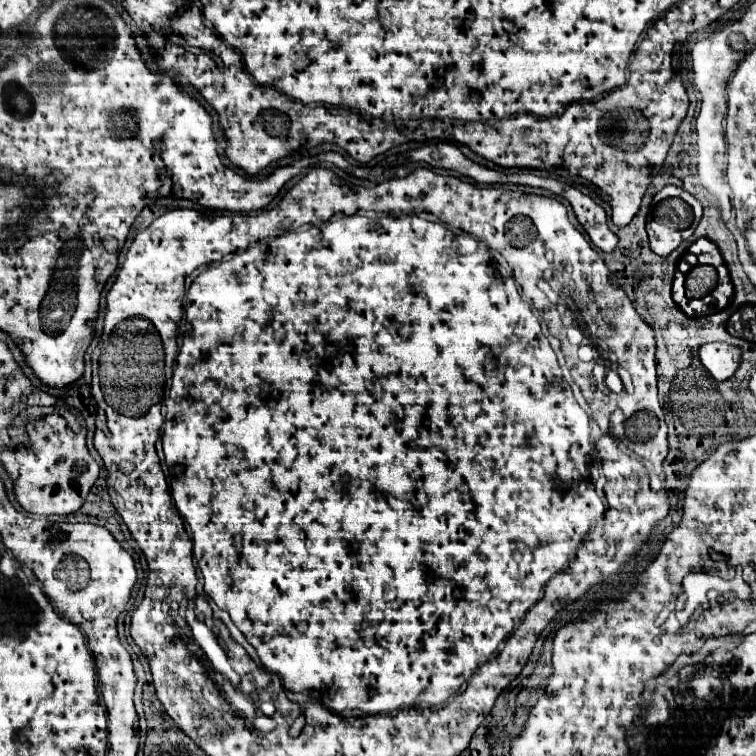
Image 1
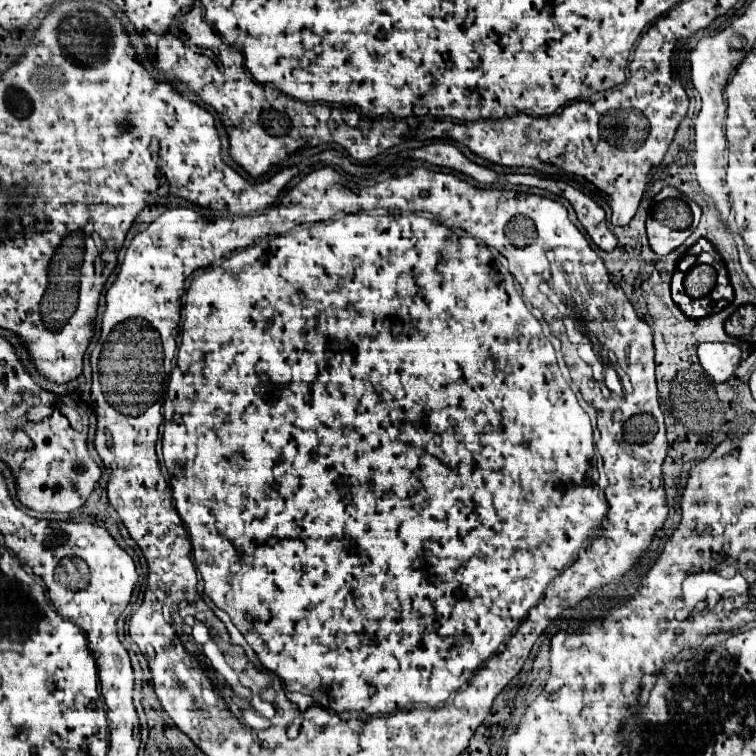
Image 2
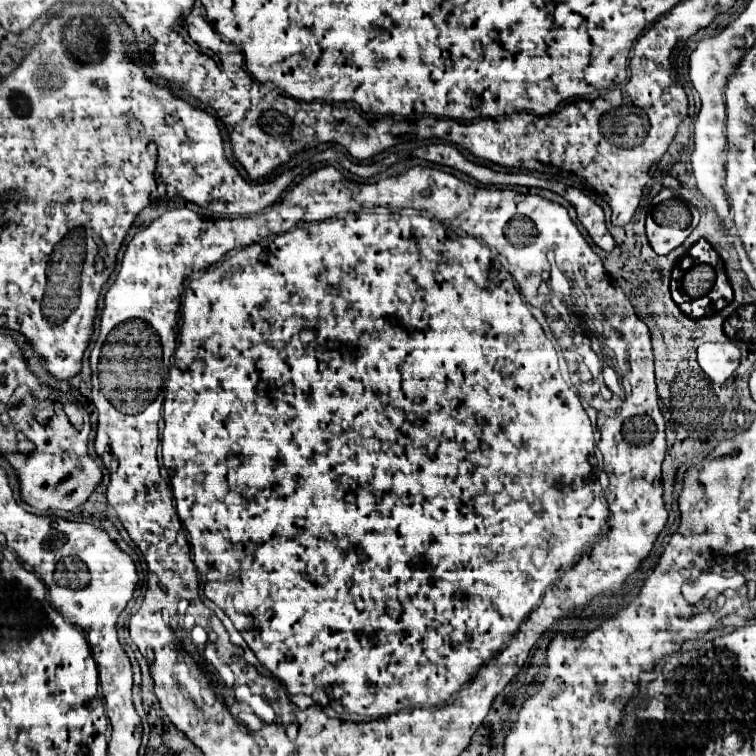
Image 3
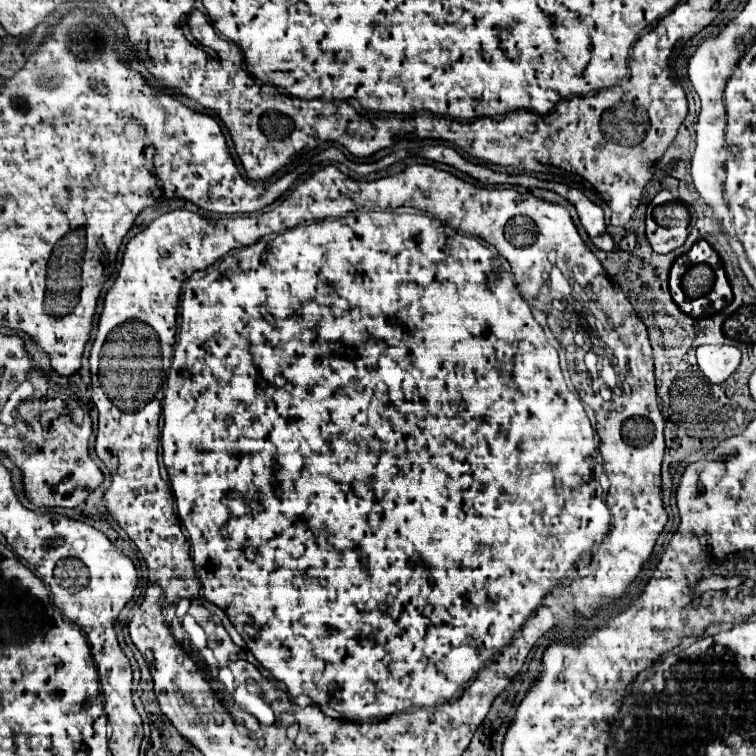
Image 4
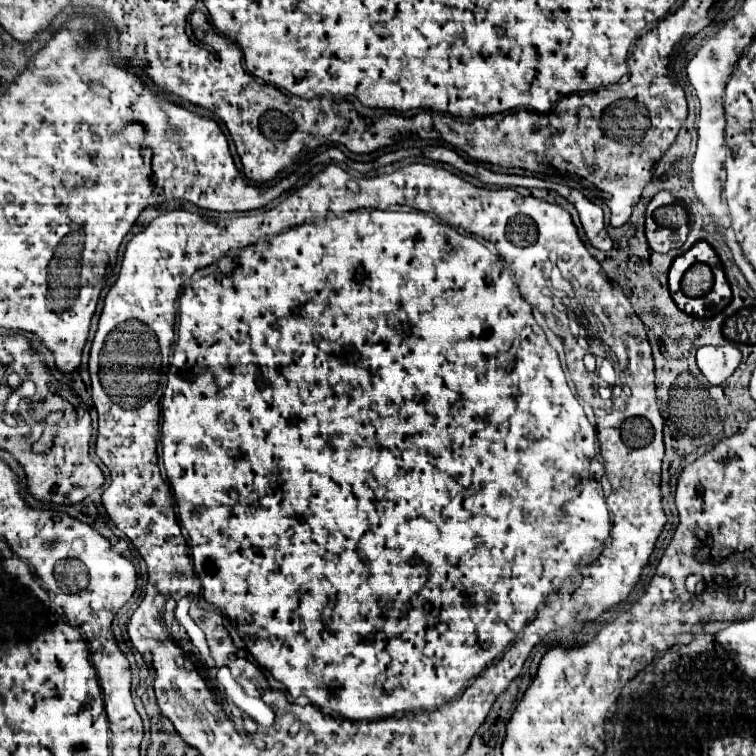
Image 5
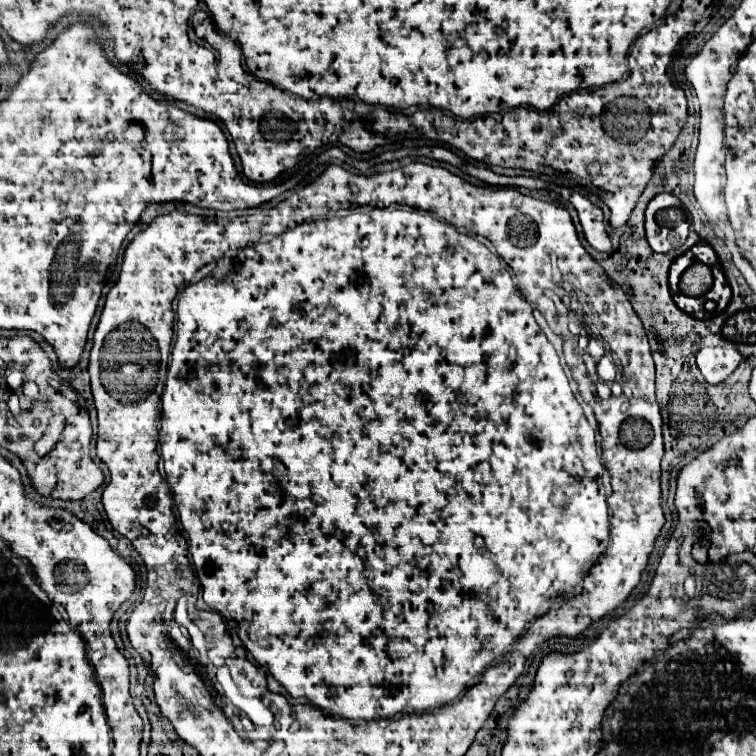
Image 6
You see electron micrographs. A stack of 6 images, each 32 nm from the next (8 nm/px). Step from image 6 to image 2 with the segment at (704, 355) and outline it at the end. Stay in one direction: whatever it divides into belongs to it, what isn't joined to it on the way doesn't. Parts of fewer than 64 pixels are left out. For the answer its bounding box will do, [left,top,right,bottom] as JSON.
[698,344,740,382]

